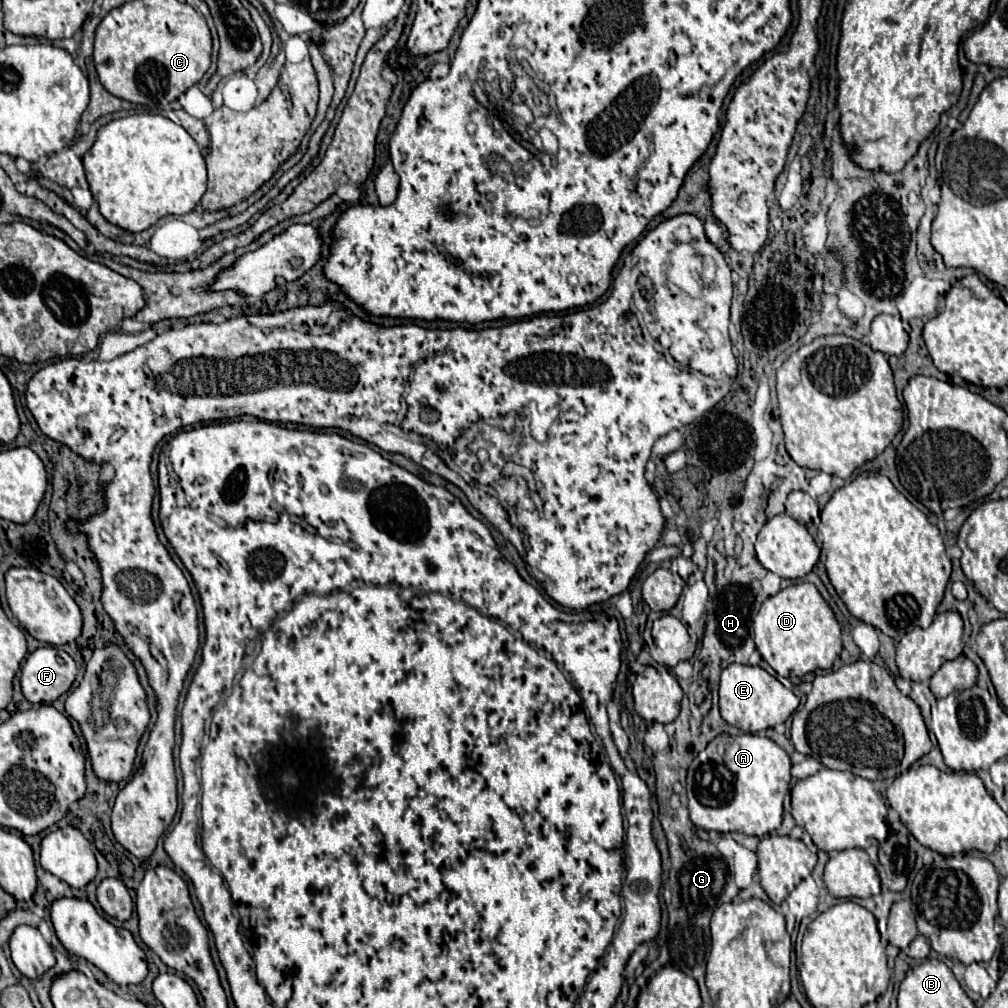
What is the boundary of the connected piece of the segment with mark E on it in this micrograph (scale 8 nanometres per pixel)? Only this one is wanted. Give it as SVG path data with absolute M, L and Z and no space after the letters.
M730 664L722 670L720 676L720 714L722 718L744 730L744 732L762 732L768 728L774 728L776 724L784 722L800 704L800 698L788 690L784 684L780 684L774 676L770 676L760 666L750 664Z

